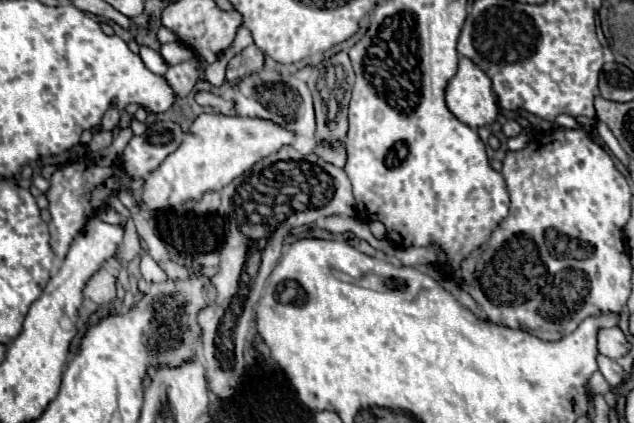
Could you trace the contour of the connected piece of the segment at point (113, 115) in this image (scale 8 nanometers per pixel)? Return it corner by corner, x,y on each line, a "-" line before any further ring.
112,104
110,110
108,110
108,112
104,114
104,118
102,118
102,128
104,128
104,130
114,130
116,124
118,124
118,118
120,118
118,108

